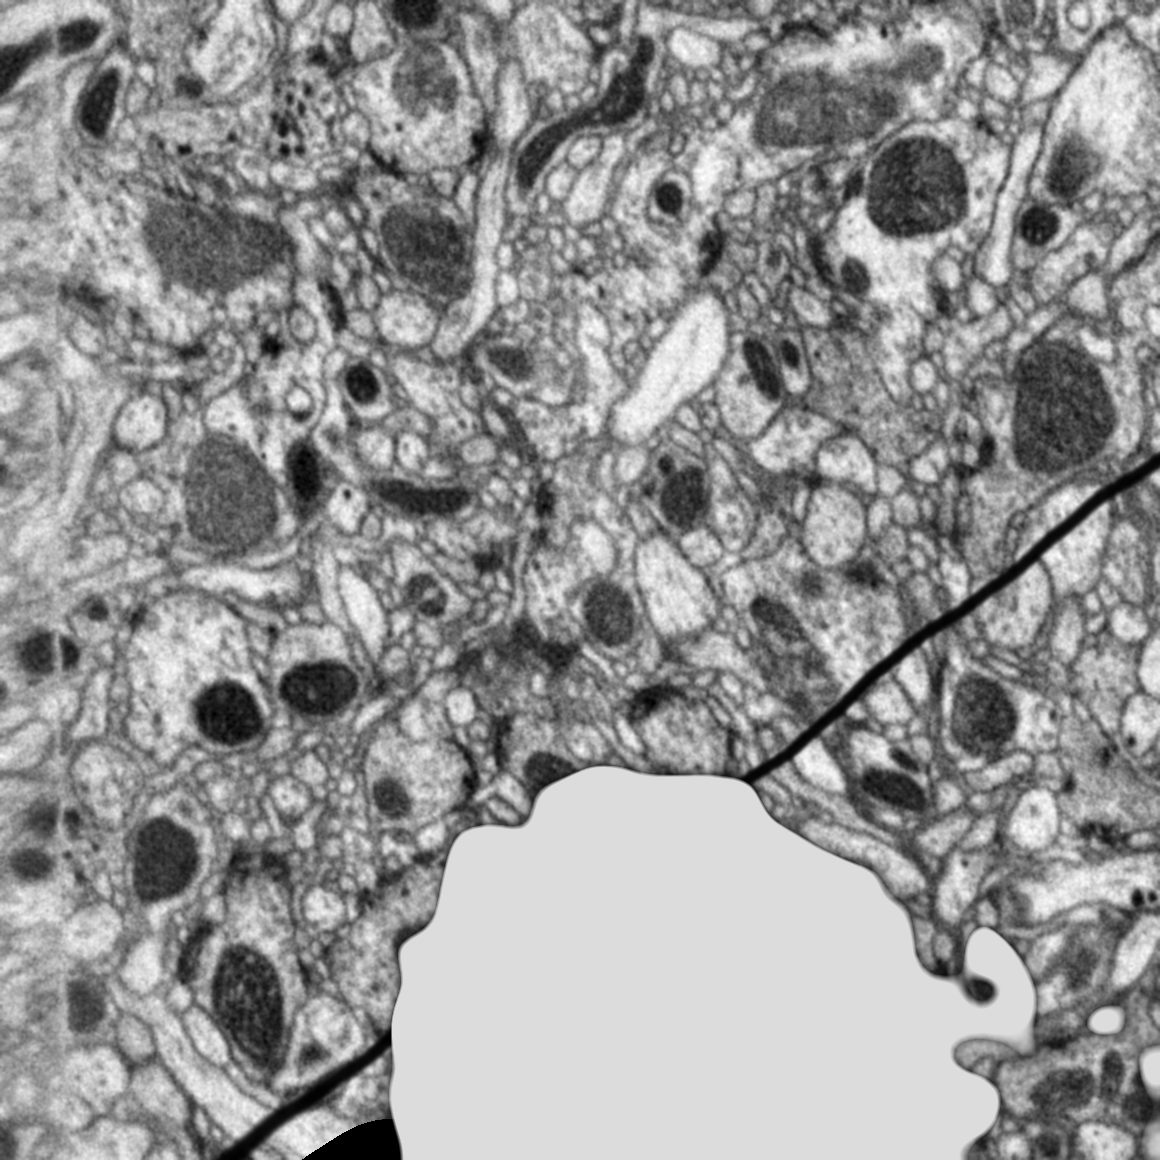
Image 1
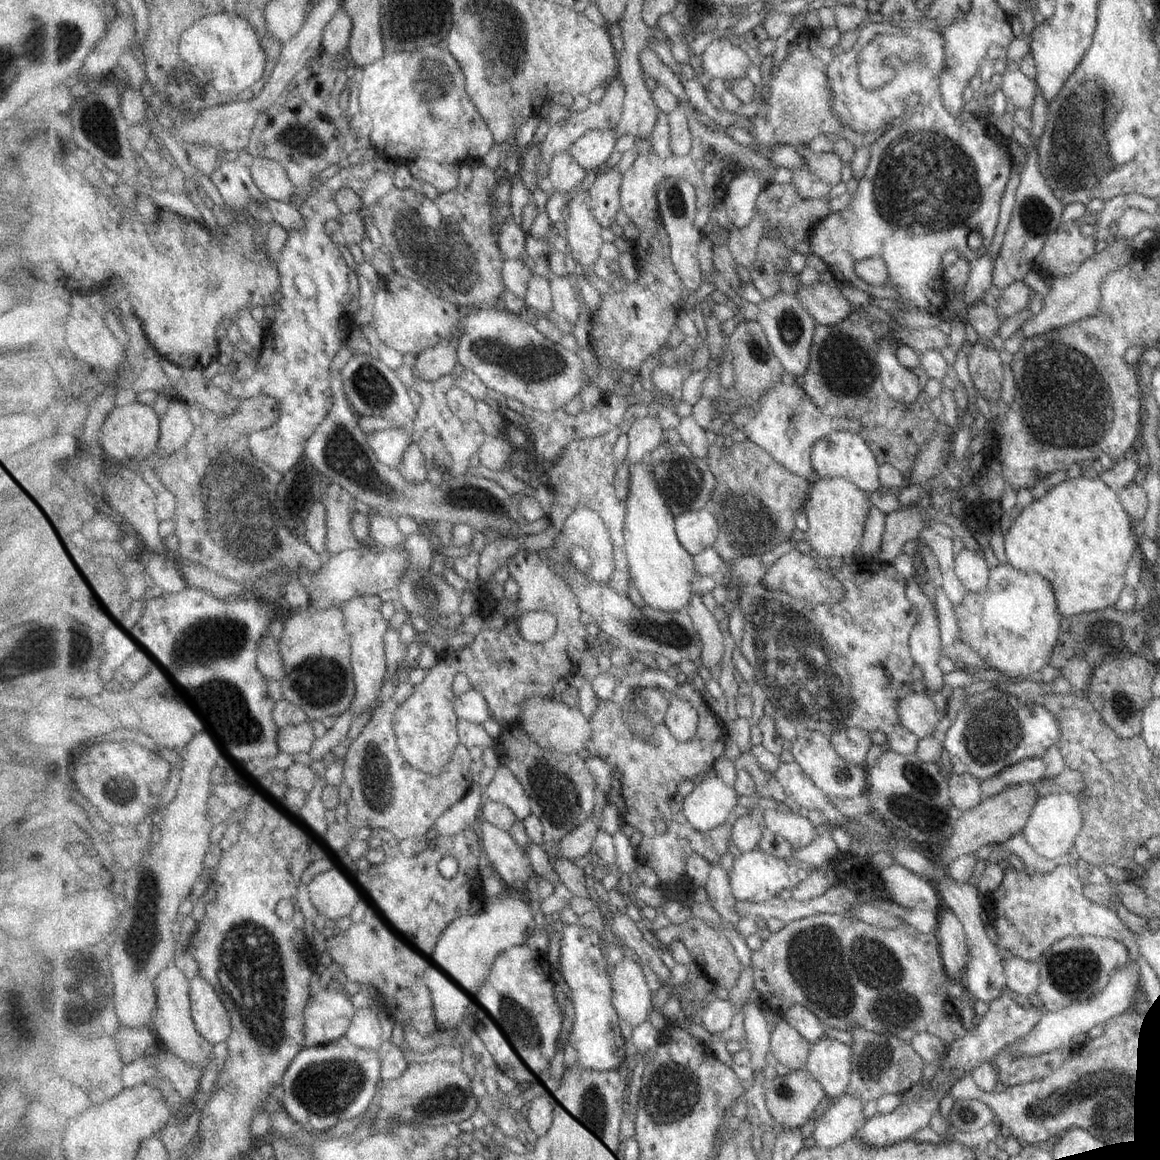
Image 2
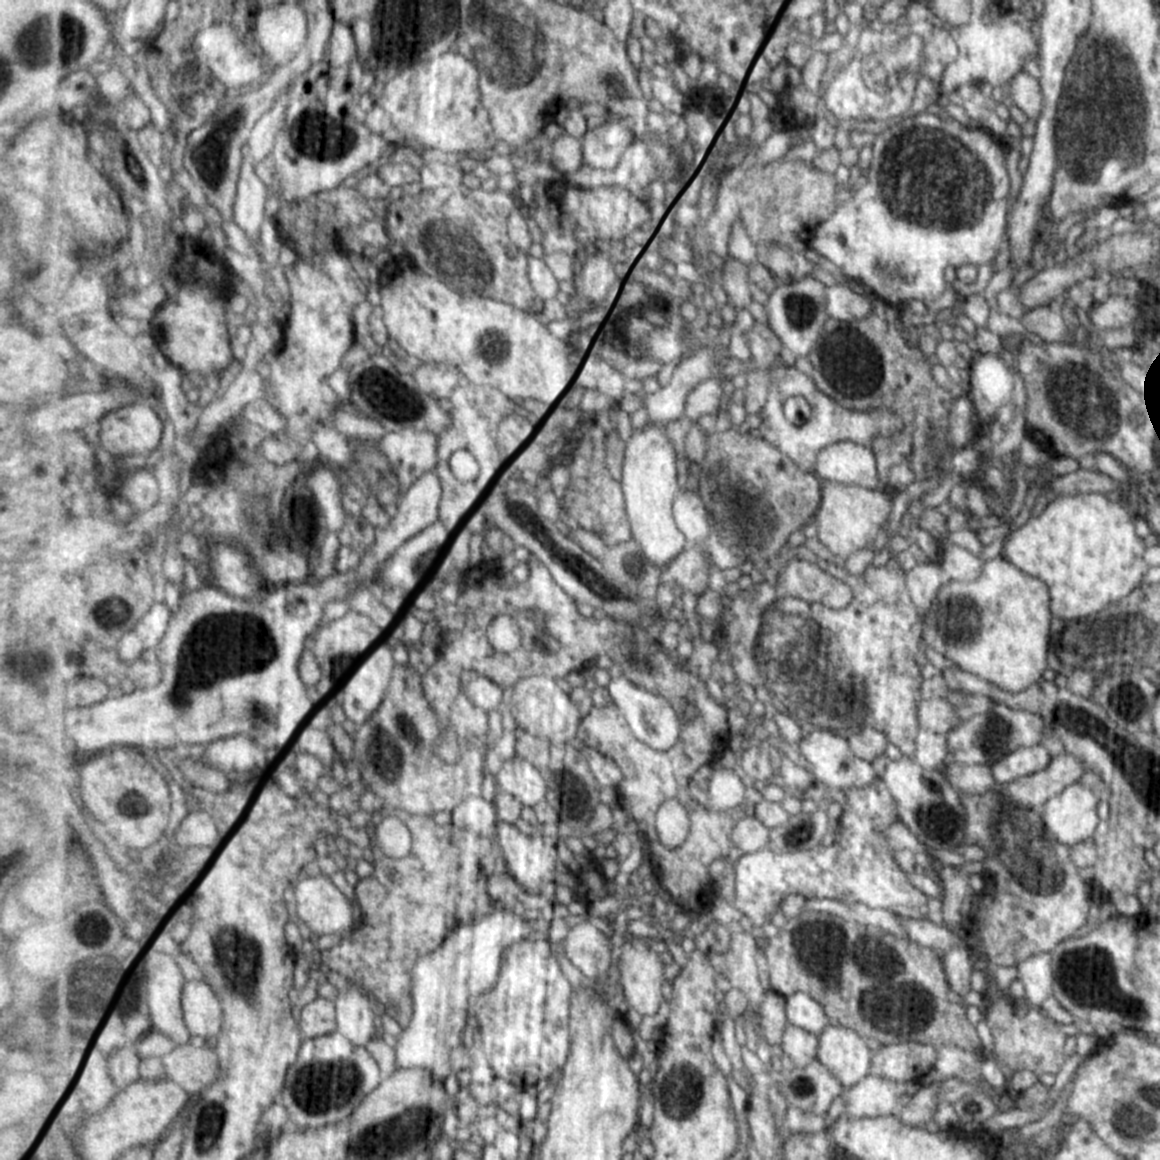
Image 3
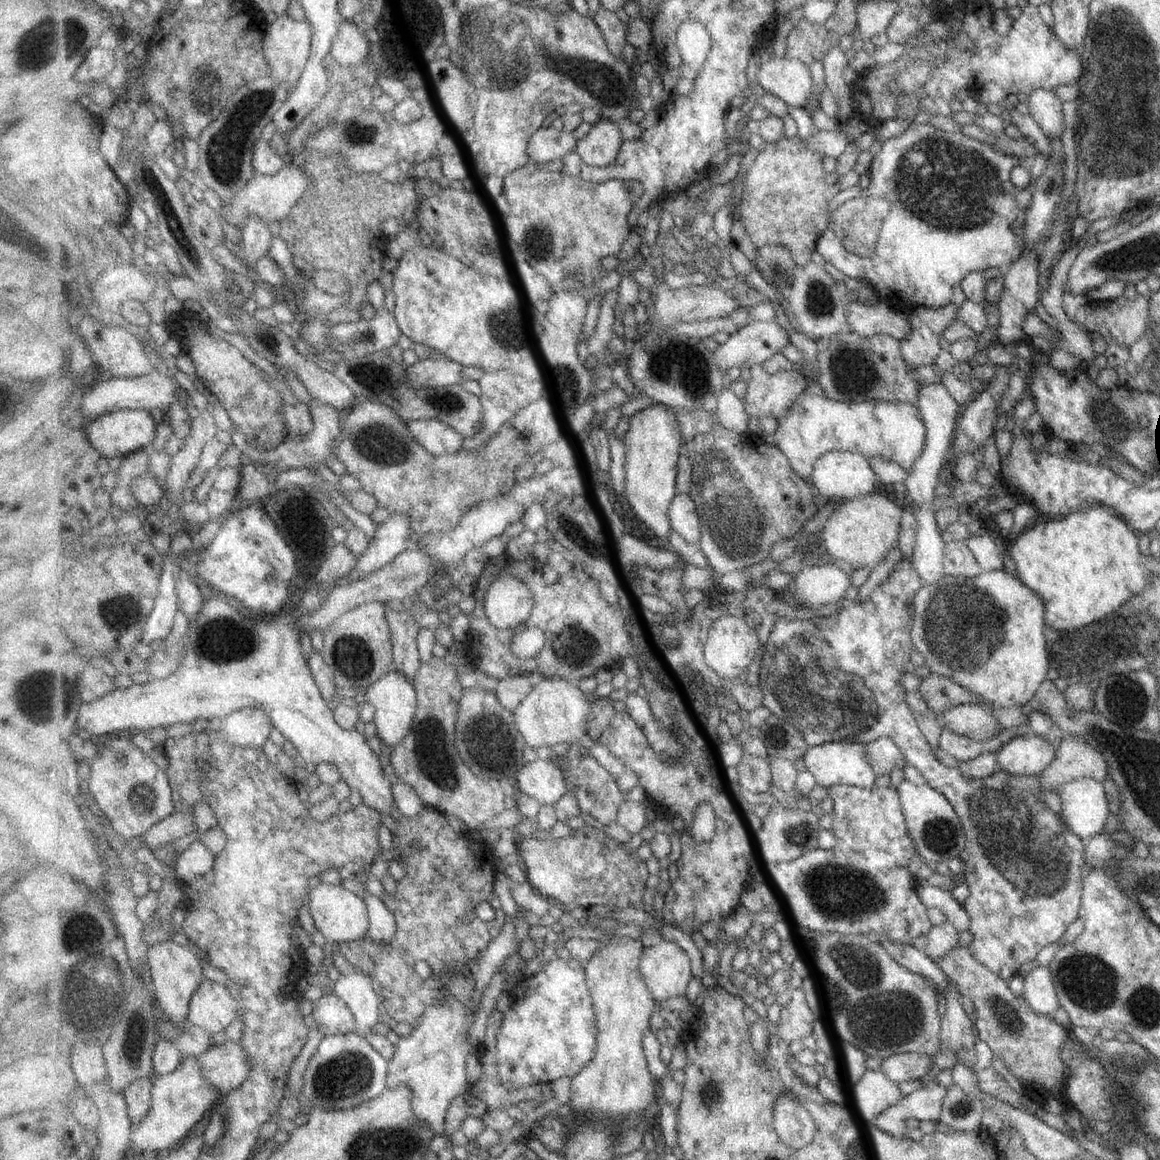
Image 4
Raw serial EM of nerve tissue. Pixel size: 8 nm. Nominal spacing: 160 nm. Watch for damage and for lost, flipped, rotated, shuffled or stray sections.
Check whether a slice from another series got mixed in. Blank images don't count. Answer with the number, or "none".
none

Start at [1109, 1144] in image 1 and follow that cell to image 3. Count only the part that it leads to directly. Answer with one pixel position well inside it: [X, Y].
[1082, 1159]

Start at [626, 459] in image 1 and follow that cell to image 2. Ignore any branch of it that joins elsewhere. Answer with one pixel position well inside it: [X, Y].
[645, 435]

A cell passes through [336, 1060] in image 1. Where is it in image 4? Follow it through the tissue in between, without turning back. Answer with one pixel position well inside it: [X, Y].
[332, 1016]

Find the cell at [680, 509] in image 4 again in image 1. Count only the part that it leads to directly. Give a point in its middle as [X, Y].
[702, 547]

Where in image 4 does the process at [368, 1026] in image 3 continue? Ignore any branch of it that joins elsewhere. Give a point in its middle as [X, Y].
[359, 991]

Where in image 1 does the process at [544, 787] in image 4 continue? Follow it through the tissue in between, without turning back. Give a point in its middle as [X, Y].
[505, 785]

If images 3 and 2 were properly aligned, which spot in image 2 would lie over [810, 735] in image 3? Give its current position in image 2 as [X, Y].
[810, 739]

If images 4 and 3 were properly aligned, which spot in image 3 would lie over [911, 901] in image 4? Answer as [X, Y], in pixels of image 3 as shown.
[920, 895]

